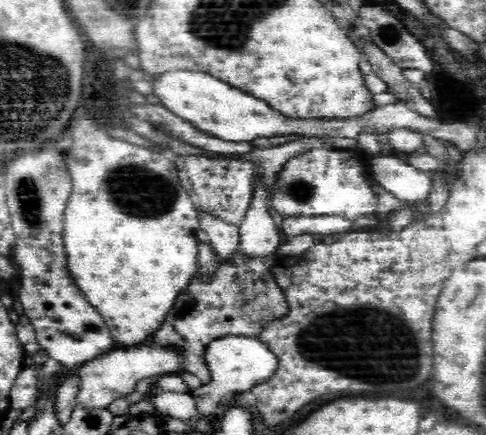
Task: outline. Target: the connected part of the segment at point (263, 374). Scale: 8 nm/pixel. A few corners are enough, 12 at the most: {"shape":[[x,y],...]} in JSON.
{"shape":[[257,336],[212,340],[209,384],[191,392],[201,419],[263,384],[278,356]]}

